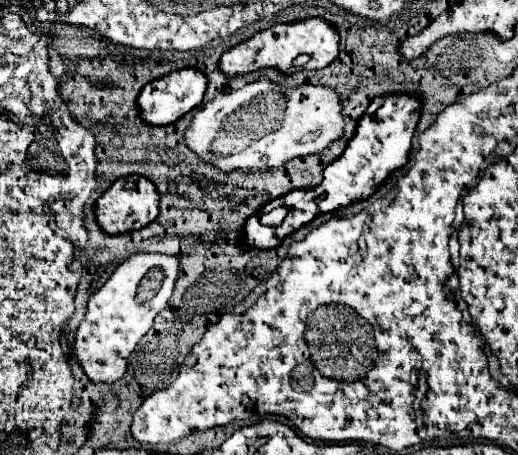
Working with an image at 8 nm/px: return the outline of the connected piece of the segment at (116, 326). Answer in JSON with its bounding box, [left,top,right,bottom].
[76,253,180,383]

